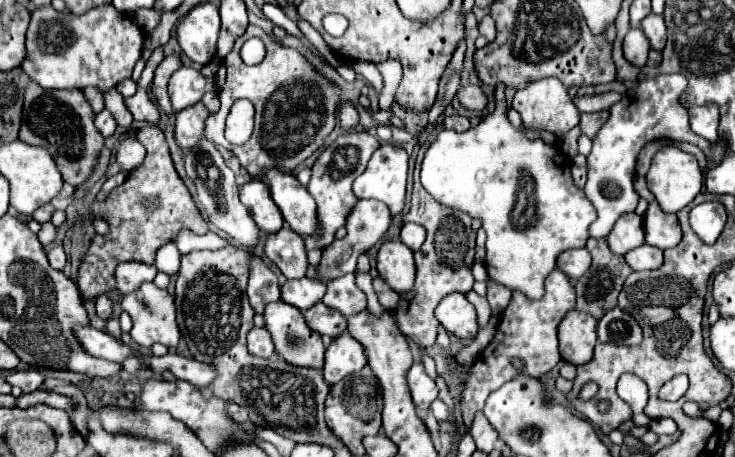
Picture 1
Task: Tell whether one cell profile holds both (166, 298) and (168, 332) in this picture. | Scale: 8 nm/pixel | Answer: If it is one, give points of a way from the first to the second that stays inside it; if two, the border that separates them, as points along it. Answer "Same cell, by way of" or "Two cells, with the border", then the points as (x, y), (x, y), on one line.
Same cell, by way of (170, 315)

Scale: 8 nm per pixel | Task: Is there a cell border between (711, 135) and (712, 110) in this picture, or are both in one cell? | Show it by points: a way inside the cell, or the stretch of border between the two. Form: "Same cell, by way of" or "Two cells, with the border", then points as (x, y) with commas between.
Same cell, by way of (712, 127)

